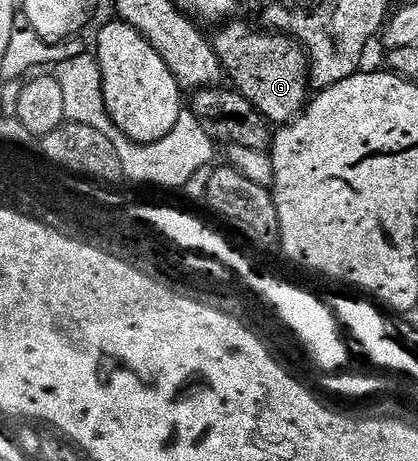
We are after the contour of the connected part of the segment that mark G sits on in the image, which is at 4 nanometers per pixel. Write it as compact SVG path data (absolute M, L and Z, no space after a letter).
M227 20L212 33L212 44L223 70L267 122L281 127L294 120L308 104L308 58L302 44L284 33L253 29L246 21Z

